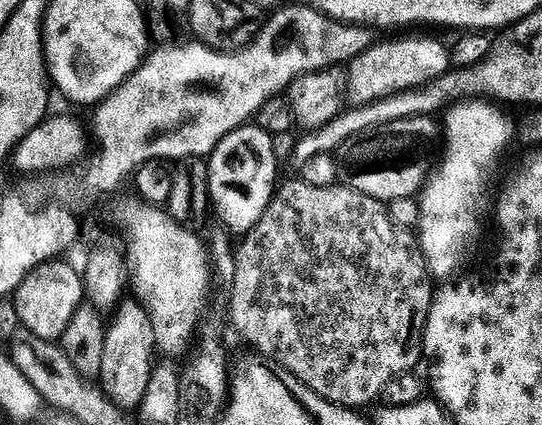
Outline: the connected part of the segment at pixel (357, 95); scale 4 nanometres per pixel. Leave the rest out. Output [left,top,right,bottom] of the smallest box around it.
[346,38,452,105]

